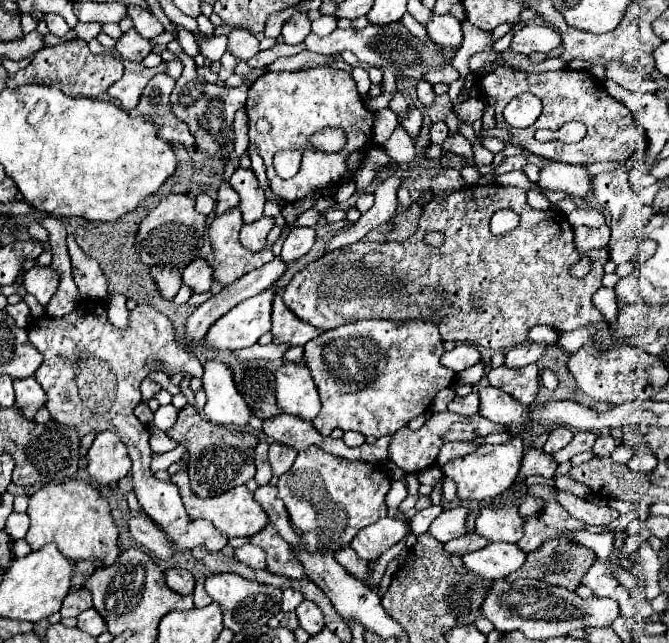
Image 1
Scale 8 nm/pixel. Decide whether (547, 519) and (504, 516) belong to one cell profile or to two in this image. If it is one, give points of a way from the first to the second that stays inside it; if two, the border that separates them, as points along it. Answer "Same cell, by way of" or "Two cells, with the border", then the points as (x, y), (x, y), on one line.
Two cells, with the border (517, 543), (522, 539), (523, 536), (525, 518)

